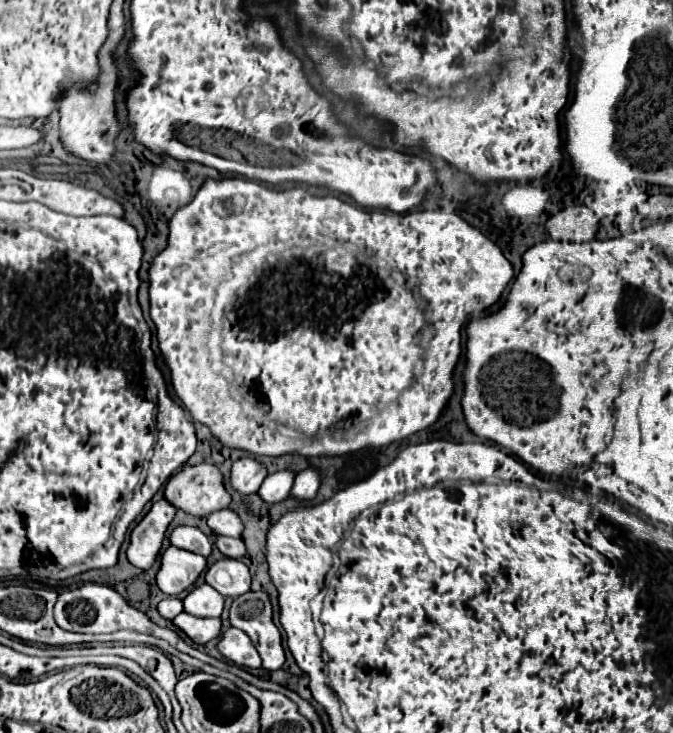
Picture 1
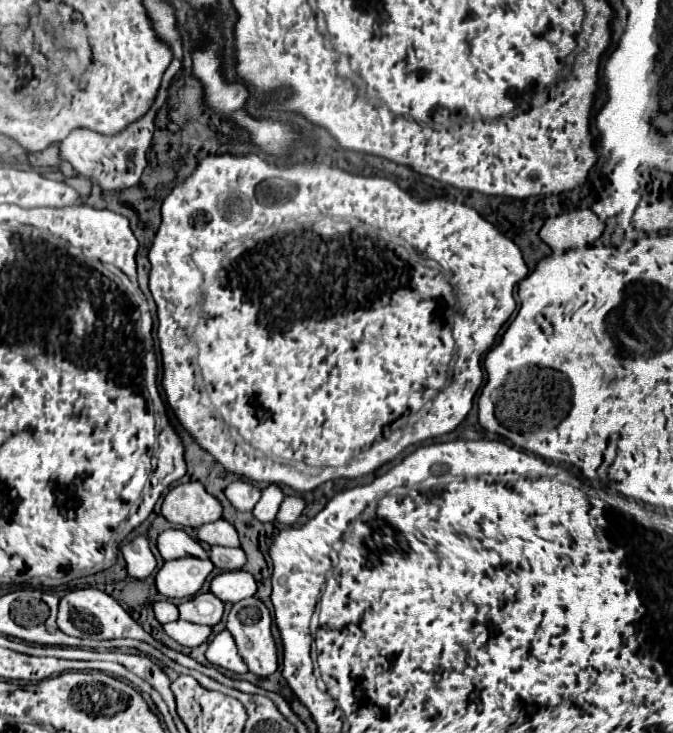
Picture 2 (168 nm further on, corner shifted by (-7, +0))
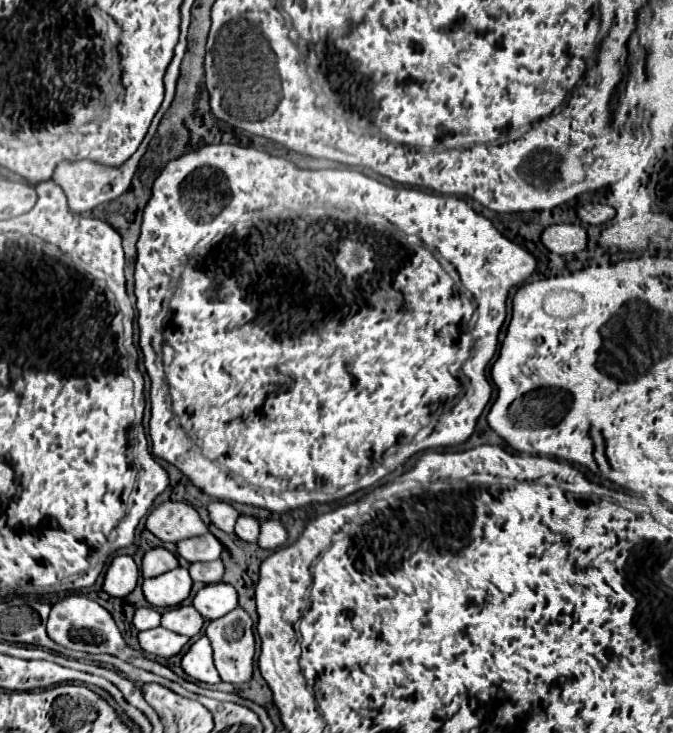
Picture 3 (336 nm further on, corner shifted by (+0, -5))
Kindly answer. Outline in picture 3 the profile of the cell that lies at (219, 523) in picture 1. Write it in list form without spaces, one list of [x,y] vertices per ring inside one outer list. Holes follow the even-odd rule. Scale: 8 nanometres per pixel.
[[[212,533],[194,537],[194,539],[184,539],[176,545],[176,555],[188,563],[216,561],[220,559],[220,551],[222,551],[222,545]]]

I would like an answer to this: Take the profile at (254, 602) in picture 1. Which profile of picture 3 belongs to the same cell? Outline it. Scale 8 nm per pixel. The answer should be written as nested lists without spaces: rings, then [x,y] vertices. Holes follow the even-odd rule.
[[[236,607],[228,615],[210,621],[206,625],[206,637],[210,639],[210,645],[214,651],[214,667],[218,667],[220,679],[234,683],[234,685],[242,685],[242,683],[250,681],[256,643],[254,643],[254,633],[252,633],[252,619],[248,617],[248,613],[240,607]]]

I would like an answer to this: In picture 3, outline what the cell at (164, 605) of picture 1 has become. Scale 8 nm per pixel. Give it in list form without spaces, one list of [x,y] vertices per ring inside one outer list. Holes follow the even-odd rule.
[[[140,607],[134,613],[132,625],[136,627],[136,631],[146,631],[146,629],[154,629],[160,625],[160,613],[152,607]]]

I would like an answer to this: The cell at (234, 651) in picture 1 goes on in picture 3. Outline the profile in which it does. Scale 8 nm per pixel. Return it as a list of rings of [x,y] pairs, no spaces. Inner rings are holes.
[[[202,635],[200,639],[196,639],[190,649],[186,651],[186,655],[180,661],[180,667],[184,669],[184,673],[196,681],[202,683],[220,683],[218,671],[212,663],[212,647],[210,641],[206,639],[206,635]]]

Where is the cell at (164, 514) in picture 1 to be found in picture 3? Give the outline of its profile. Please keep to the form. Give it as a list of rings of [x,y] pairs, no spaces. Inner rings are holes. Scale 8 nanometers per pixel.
[[[118,555],[112,559],[106,575],[104,575],[104,585],[102,591],[108,593],[110,597],[128,597],[136,583],[138,583],[140,571],[138,565],[134,563],[134,559],[130,555]]]

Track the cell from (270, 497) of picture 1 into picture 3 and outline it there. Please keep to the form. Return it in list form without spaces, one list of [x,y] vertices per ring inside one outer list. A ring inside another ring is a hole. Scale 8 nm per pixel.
[[[240,517],[236,521],[236,535],[242,541],[256,543],[258,541],[258,535],[260,535],[260,523],[254,517]]]

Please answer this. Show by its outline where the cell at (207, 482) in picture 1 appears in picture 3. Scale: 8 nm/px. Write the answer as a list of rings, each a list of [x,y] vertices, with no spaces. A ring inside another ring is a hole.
[[[166,501],[156,507],[146,521],[146,529],[160,541],[178,543],[182,539],[200,537],[208,533],[208,527],[200,521],[194,507],[182,501]]]

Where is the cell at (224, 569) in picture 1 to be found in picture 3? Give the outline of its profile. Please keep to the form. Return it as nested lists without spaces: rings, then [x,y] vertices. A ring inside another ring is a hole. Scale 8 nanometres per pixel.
[[[214,583],[214,585],[204,585],[192,601],[192,607],[204,617],[204,621],[218,619],[232,611],[238,605],[238,595],[232,585],[226,583]]]

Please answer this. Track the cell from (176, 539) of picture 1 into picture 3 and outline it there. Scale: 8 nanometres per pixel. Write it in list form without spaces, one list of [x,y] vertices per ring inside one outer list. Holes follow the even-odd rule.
[[[156,547],[156,549],[146,551],[146,555],[142,559],[140,573],[144,579],[150,579],[150,577],[158,577],[174,567],[178,567],[178,557],[162,547]]]

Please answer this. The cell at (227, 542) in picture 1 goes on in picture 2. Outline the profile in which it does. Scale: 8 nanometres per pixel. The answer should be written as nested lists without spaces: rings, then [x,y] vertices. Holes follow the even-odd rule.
[[[213,546],[209,550],[209,558],[217,568],[223,570],[239,570],[247,562],[247,556],[241,548],[225,548],[225,546]]]

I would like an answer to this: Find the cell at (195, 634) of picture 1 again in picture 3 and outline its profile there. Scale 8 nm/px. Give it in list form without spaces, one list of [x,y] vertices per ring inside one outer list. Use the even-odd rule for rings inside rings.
[[[156,627],[156,629],[148,629],[138,633],[138,643],[140,649],[148,655],[156,655],[156,657],[174,657],[176,653],[180,653],[180,649],[188,643],[190,639],[184,635],[176,635],[166,631],[164,627]]]

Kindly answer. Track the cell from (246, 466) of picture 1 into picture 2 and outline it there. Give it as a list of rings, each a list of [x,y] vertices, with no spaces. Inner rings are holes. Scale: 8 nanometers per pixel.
[[[241,478],[241,480],[231,482],[225,488],[225,494],[239,512],[245,512],[245,510],[253,510],[253,506],[257,504],[257,500],[261,496],[261,490],[253,482],[245,482]]]

